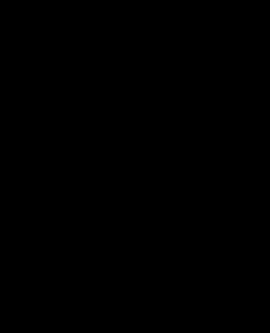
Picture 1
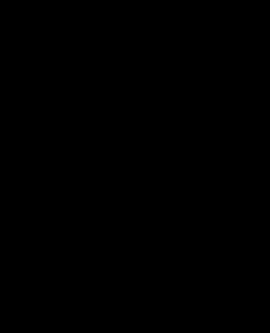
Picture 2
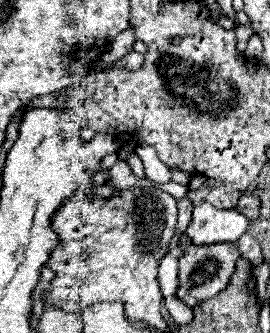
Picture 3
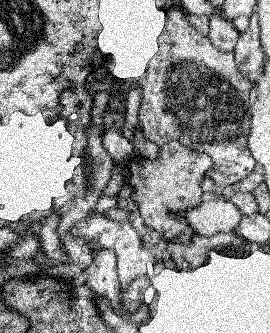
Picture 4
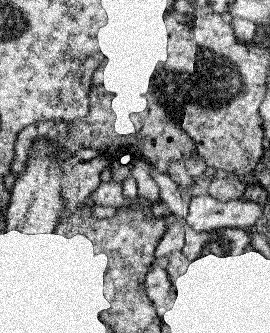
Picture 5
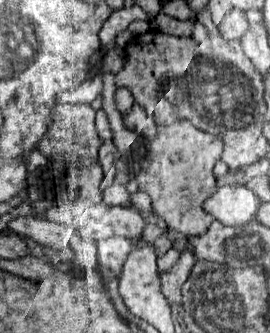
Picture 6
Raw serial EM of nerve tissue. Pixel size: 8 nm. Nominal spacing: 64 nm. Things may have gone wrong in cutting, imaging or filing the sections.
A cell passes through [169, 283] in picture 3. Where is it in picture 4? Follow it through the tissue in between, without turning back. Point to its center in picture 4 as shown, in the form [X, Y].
[133, 259]

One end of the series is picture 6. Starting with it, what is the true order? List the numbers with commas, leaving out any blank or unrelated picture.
6, 4, 5, 3

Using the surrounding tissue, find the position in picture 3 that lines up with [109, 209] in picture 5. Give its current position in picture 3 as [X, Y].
[119, 192]

